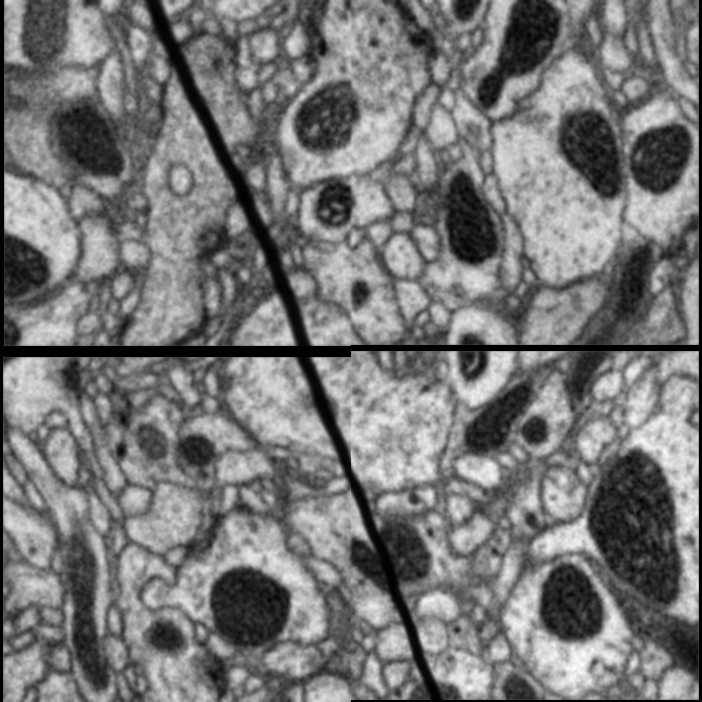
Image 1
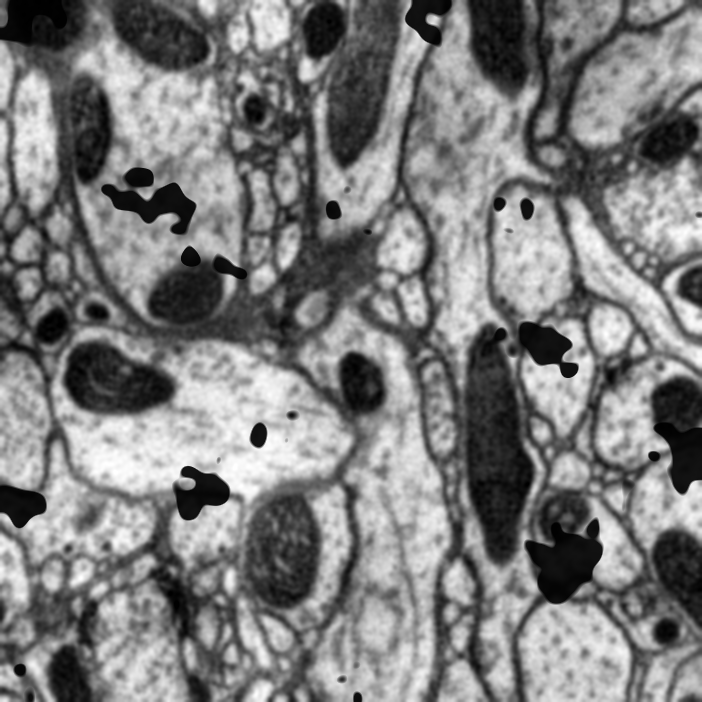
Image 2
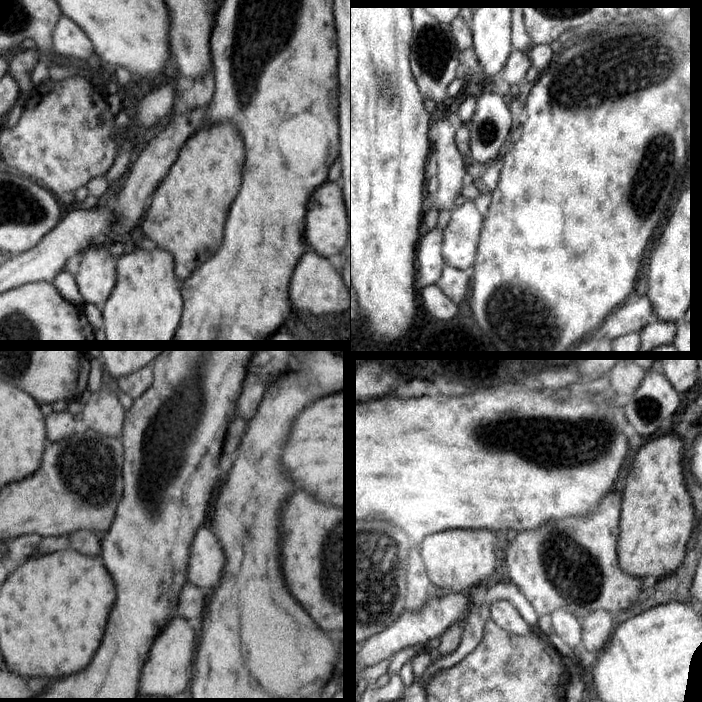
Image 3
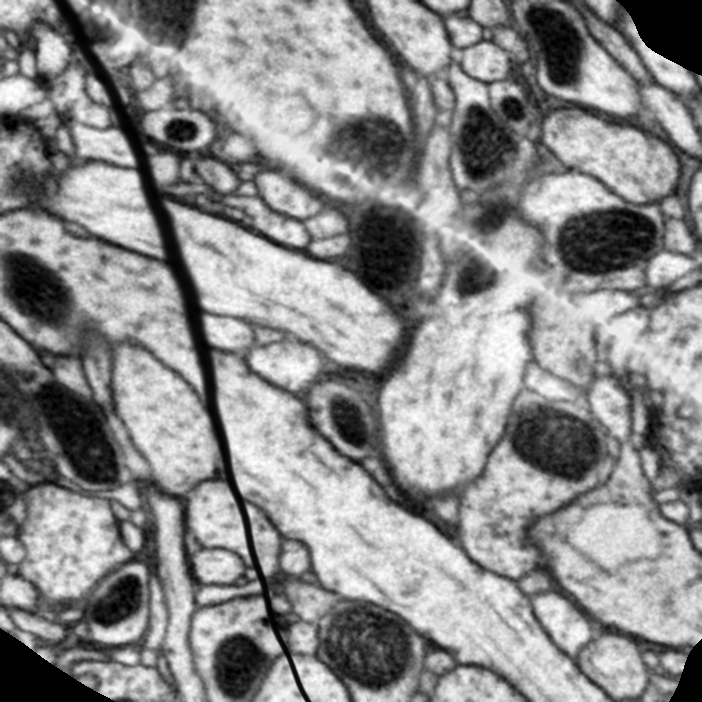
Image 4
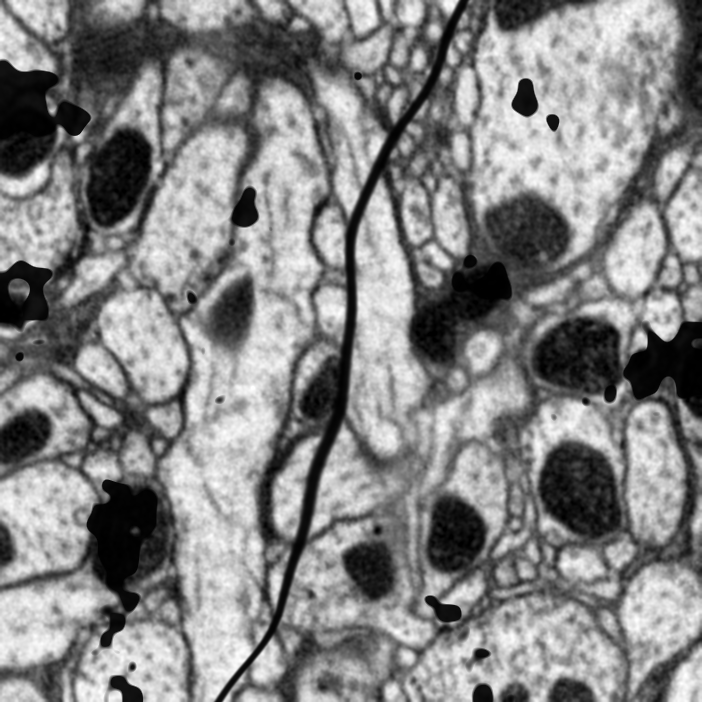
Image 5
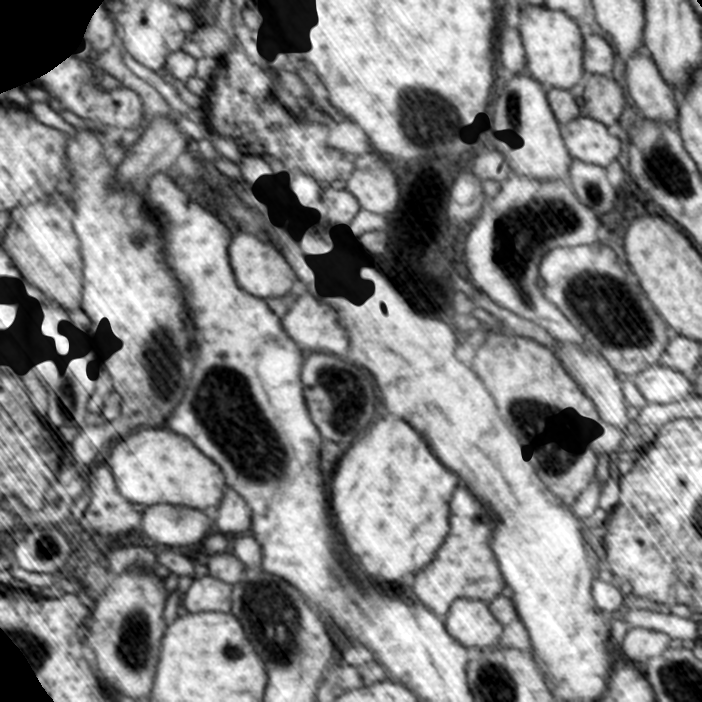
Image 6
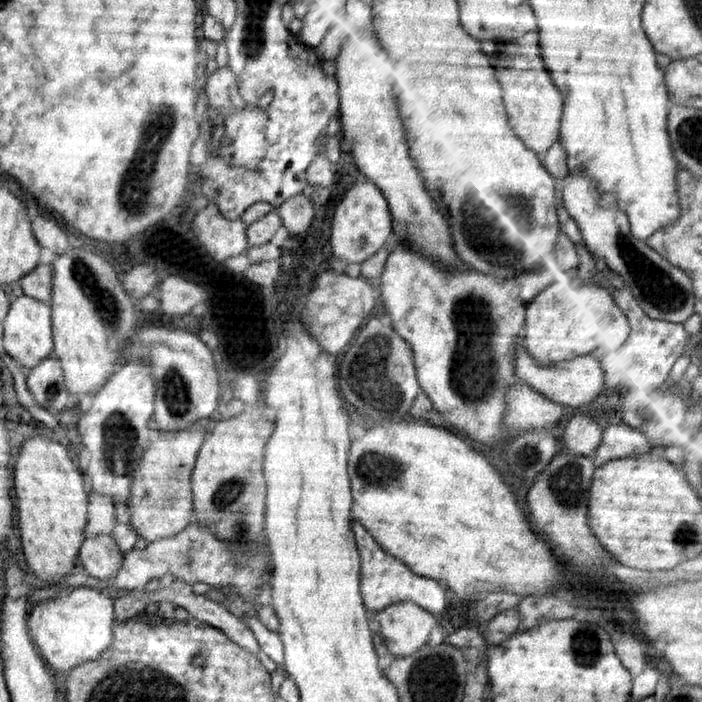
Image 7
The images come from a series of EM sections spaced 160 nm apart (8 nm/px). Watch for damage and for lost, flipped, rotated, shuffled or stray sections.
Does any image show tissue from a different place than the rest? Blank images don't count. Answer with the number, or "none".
1

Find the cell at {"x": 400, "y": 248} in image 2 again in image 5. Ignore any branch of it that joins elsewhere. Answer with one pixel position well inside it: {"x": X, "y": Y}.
{"x": 332, "y": 236}

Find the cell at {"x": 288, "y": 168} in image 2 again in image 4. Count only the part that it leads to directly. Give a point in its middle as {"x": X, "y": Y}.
{"x": 163, "y": 166}

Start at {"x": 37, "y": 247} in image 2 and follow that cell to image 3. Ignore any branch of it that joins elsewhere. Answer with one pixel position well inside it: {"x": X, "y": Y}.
{"x": 656, "y": 333}

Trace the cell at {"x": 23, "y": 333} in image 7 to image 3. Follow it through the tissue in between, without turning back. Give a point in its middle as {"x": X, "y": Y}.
{"x": 679, "y": 367}

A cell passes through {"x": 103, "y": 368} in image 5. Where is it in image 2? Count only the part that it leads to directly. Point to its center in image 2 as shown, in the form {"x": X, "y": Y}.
{"x": 609, "y": 331}

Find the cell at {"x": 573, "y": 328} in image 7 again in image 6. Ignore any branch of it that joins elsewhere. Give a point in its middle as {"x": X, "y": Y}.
{"x": 150, "y": 467}

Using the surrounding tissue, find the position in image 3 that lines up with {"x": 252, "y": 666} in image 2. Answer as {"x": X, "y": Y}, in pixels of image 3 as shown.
{"x": 386, "y": 688}

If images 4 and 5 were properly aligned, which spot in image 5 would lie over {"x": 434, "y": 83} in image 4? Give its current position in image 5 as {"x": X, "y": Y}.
{"x": 616, "y": 271}

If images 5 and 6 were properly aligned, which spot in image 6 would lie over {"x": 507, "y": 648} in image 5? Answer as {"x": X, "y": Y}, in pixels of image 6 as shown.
{"x": 665, "y": 488}

